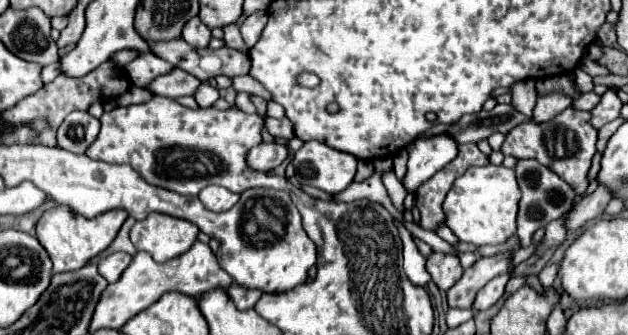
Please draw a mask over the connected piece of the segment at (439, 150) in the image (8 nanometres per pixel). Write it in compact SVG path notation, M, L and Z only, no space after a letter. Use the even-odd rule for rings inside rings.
M440 133L434 137L420 137L408 147L408 173L404 179L404 187L408 191L416 191L418 185L430 179L436 171L448 165L458 155L458 143L452 135Z

